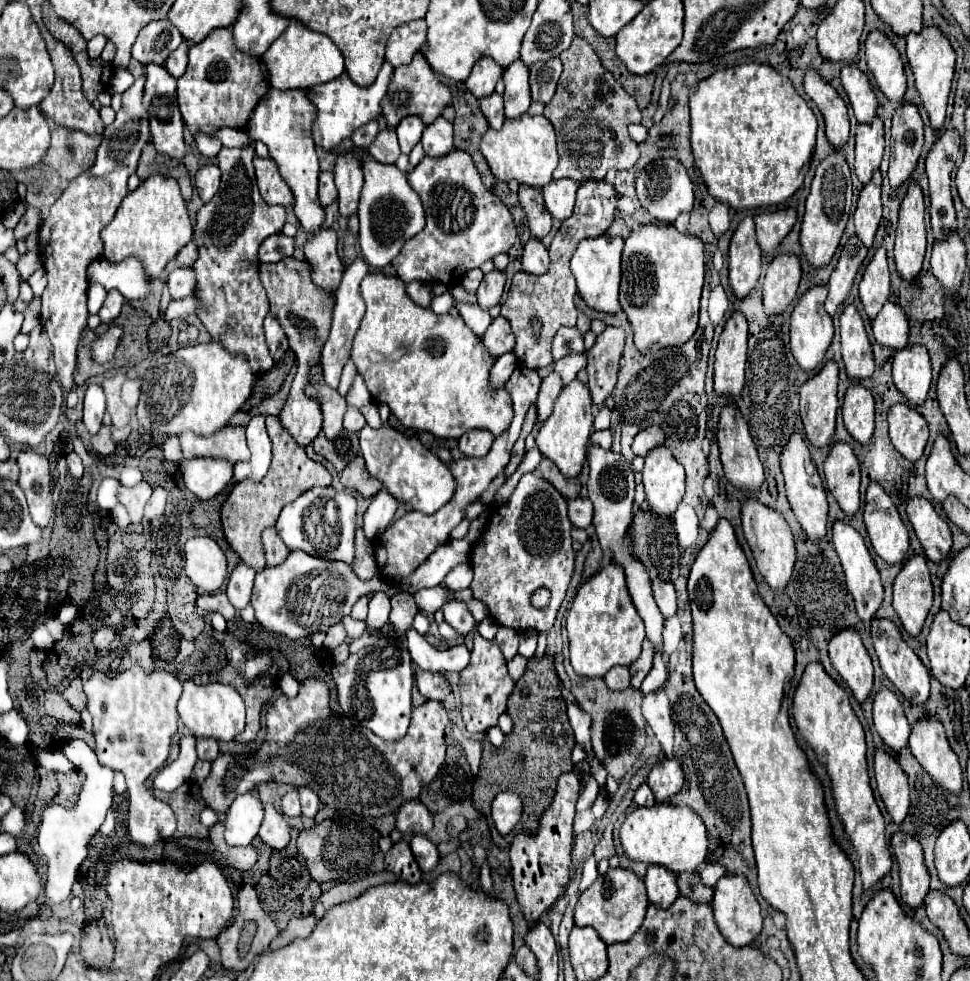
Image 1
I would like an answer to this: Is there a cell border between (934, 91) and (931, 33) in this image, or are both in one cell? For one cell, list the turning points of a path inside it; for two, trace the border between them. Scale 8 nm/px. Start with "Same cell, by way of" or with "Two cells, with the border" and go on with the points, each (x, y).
Same cell, by way of (937, 72)

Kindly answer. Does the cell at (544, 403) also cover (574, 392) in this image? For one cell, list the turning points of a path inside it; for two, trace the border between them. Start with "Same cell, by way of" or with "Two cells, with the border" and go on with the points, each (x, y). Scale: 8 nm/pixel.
Two cells, with the border (535, 445), (536, 436), (542, 424), (546, 422), (549, 415), (553, 412), (554, 402), (560, 395), (563, 386)

